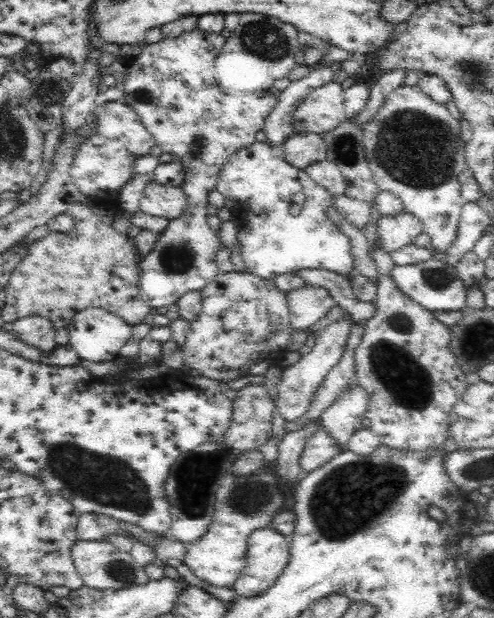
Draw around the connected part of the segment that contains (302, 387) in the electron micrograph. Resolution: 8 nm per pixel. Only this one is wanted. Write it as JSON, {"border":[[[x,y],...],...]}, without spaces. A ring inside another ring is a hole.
{"border":[[[349,313],[347,315],[347,318],[330,323],[321,331],[316,345],[310,353],[303,355],[299,362],[283,369],[275,403],[277,404],[276,412],[280,414],[286,424],[296,424],[303,416],[306,416],[310,405],[312,405],[314,393],[320,389],[322,381],[326,379],[328,373],[342,357],[345,351],[346,337],[349,334],[349,325],[352,323]]]}

